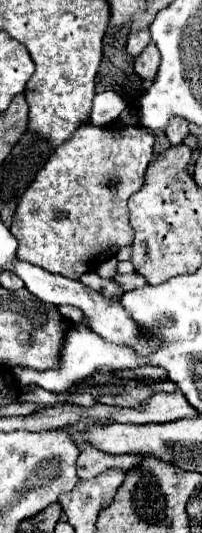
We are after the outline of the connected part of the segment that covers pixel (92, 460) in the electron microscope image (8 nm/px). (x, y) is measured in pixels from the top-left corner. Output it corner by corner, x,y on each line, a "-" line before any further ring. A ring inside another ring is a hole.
74,439
74,441
80,447
80,457
78,457
78,463
76,463
80,479
92,479
98,473
102,473
106,467
108,469
118,467
118,469
130,471
130,469
138,467
144,459
140,455
106,455
106,453
92,449
86,441
80,441
80,439

